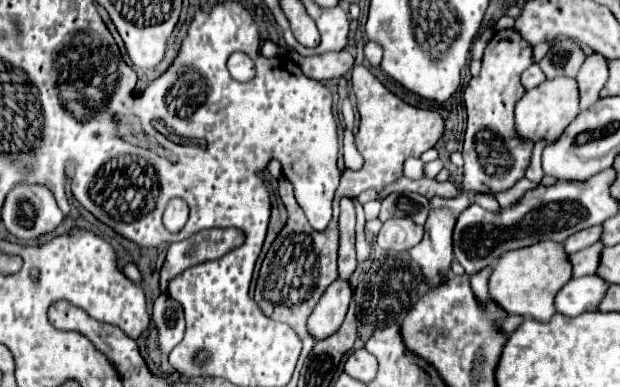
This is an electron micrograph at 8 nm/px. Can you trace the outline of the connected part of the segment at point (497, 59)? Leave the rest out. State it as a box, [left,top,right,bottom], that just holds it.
[464,29,534,193]

